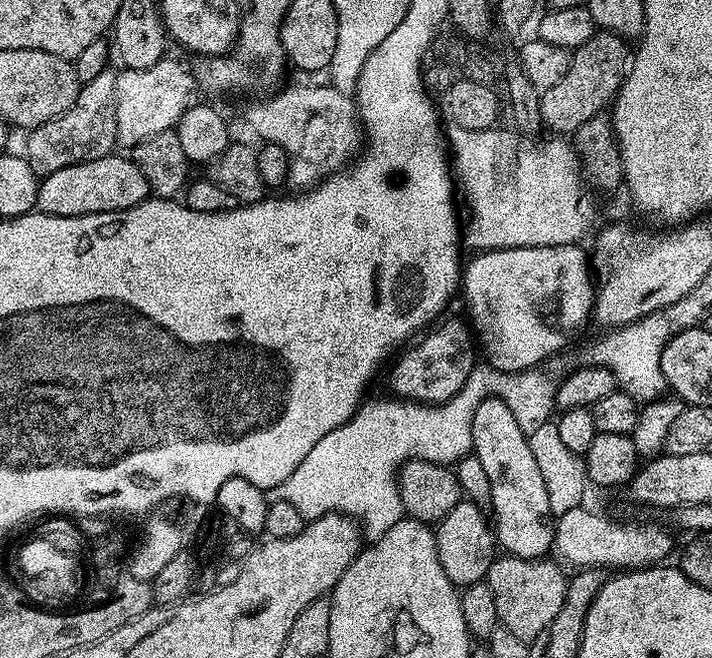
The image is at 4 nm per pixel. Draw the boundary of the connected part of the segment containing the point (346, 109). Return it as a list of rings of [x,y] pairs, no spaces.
[[[327,83],[324,84],[296,84],[293,88],[281,87],[276,90],[281,90],[281,92],[276,92],[265,100],[254,101],[244,112],[245,122],[261,136],[259,139],[263,143],[277,144],[282,146],[282,150],[286,150],[288,155],[287,187],[292,190],[315,188],[327,176],[345,167],[362,148],[362,125],[360,114],[356,111],[355,99],[342,94]]]

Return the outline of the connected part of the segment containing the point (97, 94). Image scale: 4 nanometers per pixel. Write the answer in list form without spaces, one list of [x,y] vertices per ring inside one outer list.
[[[105,70],[98,78],[90,78],[90,82],[82,85],[78,98],[70,110],[63,112],[58,118],[46,122],[42,126],[31,129],[28,136],[28,152],[26,159],[43,178],[54,174],[54,170],[62,170],[66,166],[74,166],[82,162],[90,162],[94,158],[113,155],[117,147],[116,138],[116,77],[117,73]]]

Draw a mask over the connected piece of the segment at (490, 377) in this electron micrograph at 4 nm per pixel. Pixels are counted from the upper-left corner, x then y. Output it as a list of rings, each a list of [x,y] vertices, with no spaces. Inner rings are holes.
[[[480,362],[473,368],[470,378],[466,378],[462,390],[458,390],[458,394],[454,394],[442,404],[417,404],[398,398],[376,400],[373,404],[361,403],[345,424],[330,430],[330,434],[326,434],[322,442],[317,442],[314,450],[310,450],[310,454],[306,454],[302,462],[298,462],[298,470],[294,470],[294,474],[290,474],[286,482],[274,489],[275,499],[290,502],[290,506],[295,506],[305,521],[316,520],[319,516],[331,512],[341,512],[343,516],[350,516],[359,523],[363,535],[369,541],[376,540],[382,534],[386,534],[390,526],[405,519],[398,479],[402,464],[407,460],[425,460],[448,466],[459,462],[463,456],[472,452],[472,423],[474,410],[478,410],[478,402],[482,402],[488,396],[502,398],[506,406],[514,410],[518,426],[522,426],[522,430],[529,434],[535,434],[547,422],[548,415],[554,412],[556,384],[543,372],[544,370],[543,367],[537,366],[527,368],[525,372],[503,372],[487,362]]]

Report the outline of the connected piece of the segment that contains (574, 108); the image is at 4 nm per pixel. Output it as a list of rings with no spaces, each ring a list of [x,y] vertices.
[[[597,30],[585,44],[570,55],[570,66],[556,85],[539,93],[541,122],[552,134],[574,134],[582,122],[601,115],[616,98],[630,64],[630,48],[624,37],[616,32]]]

